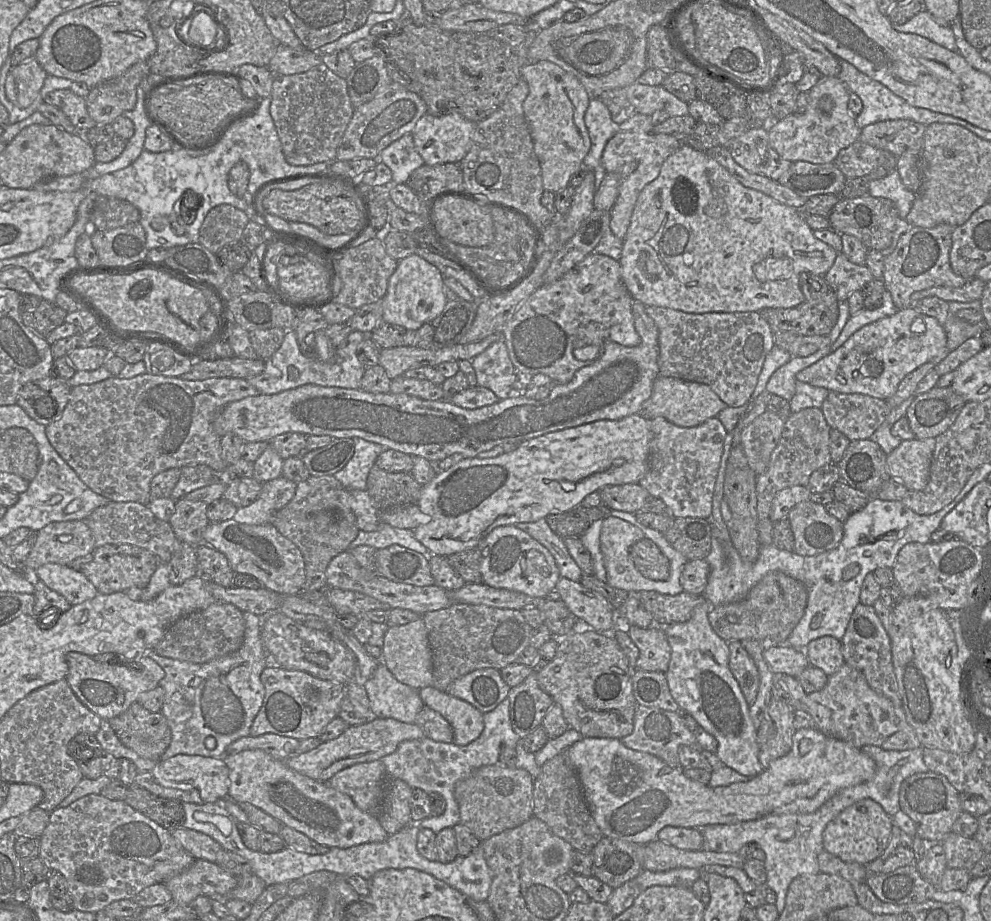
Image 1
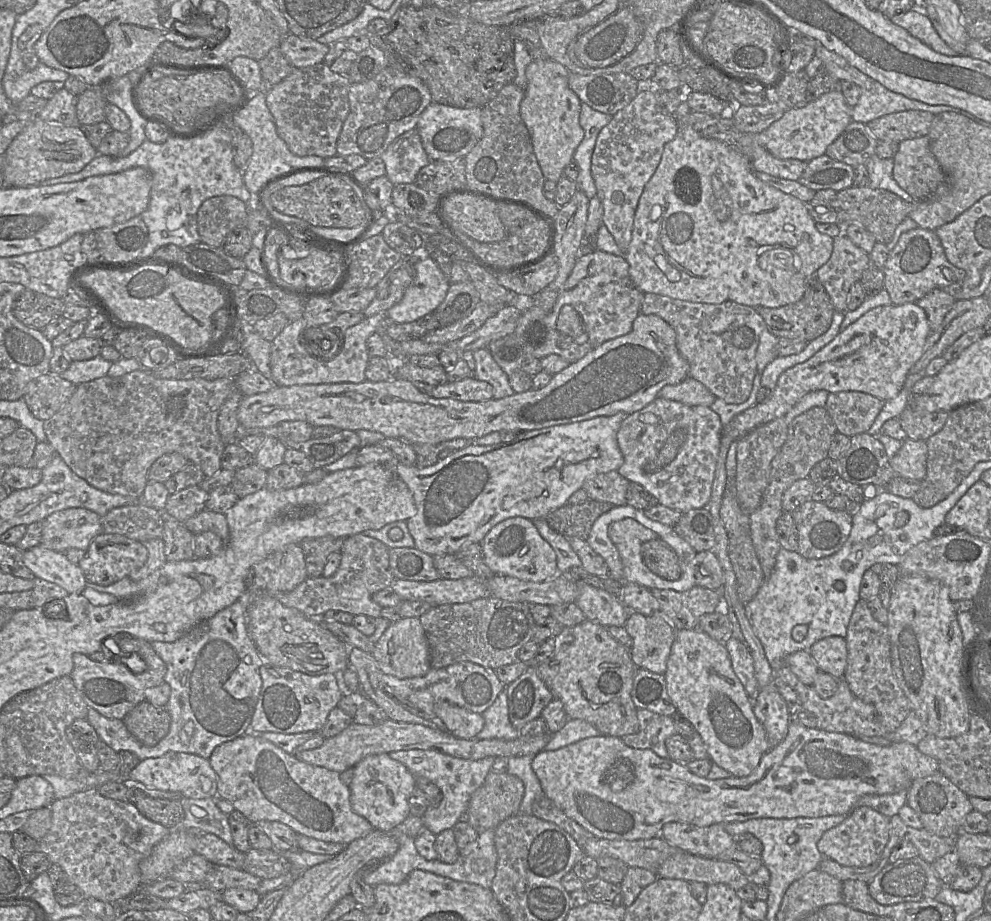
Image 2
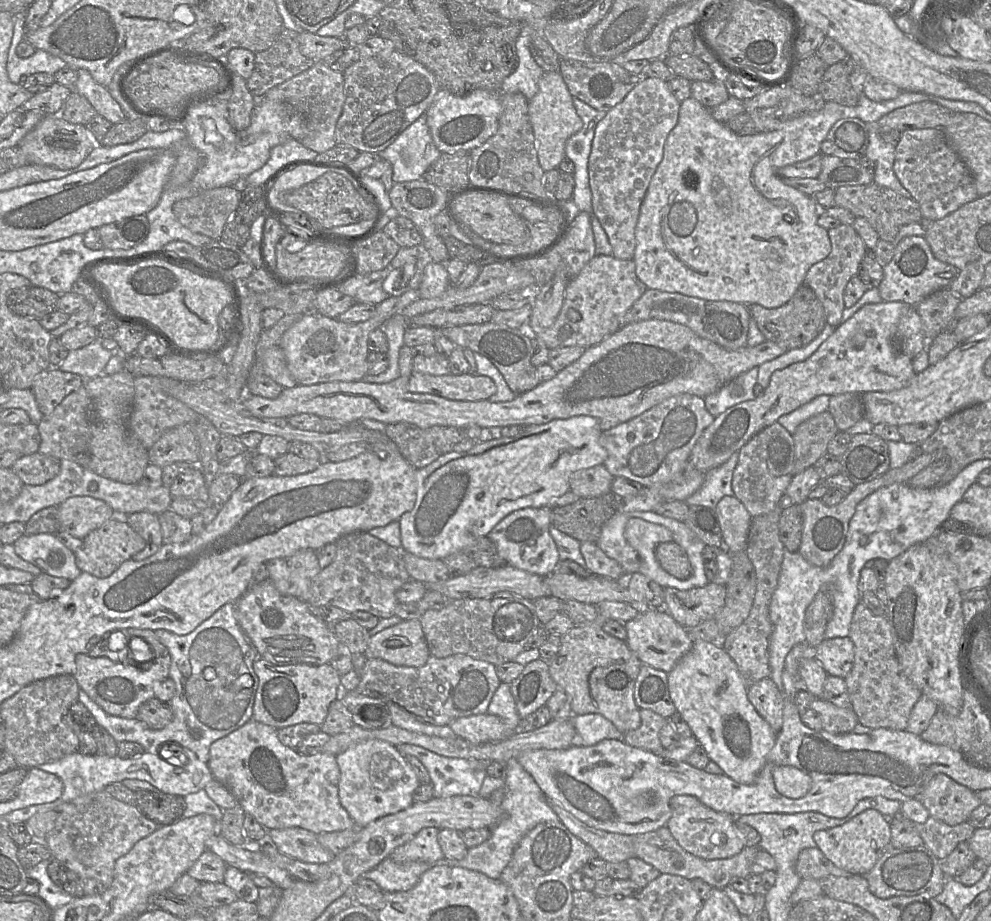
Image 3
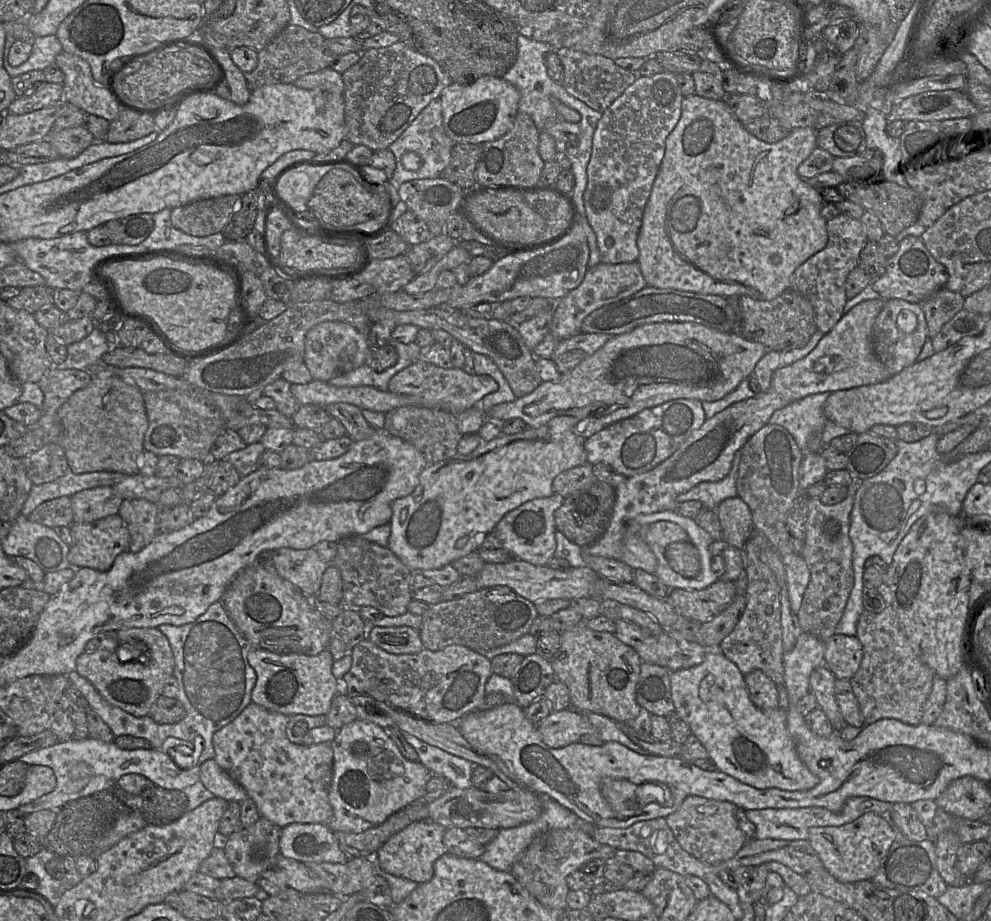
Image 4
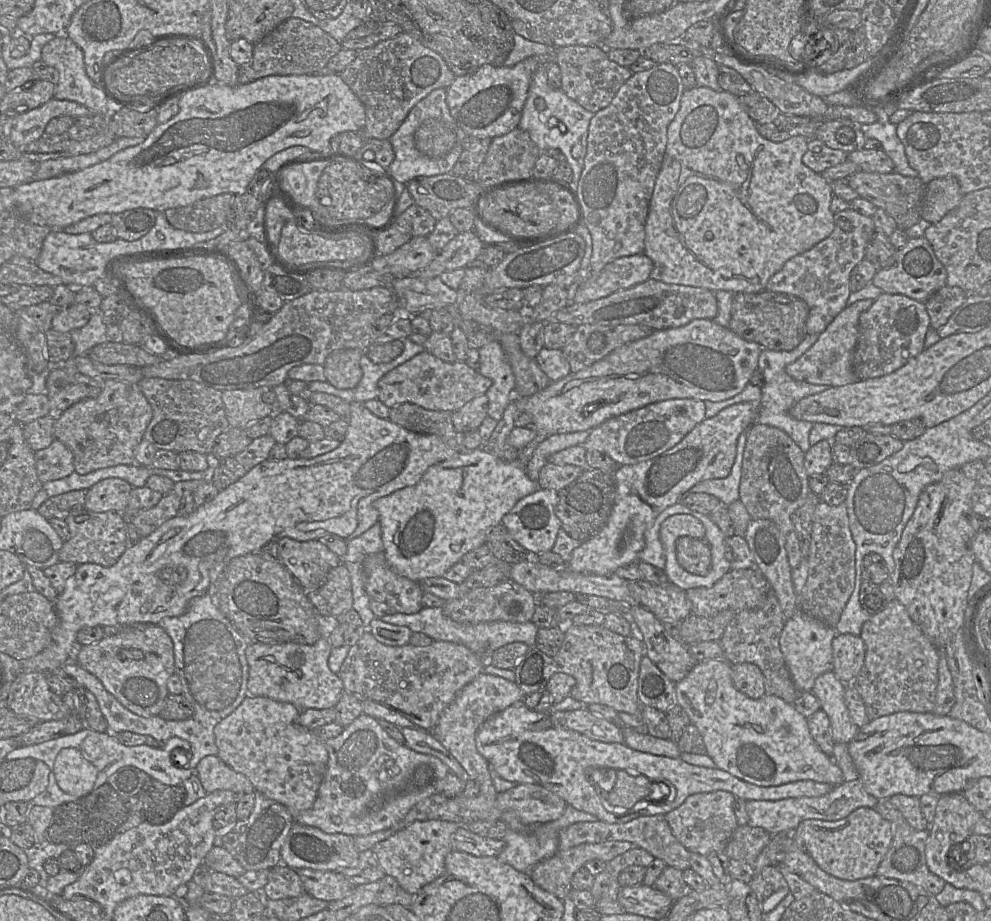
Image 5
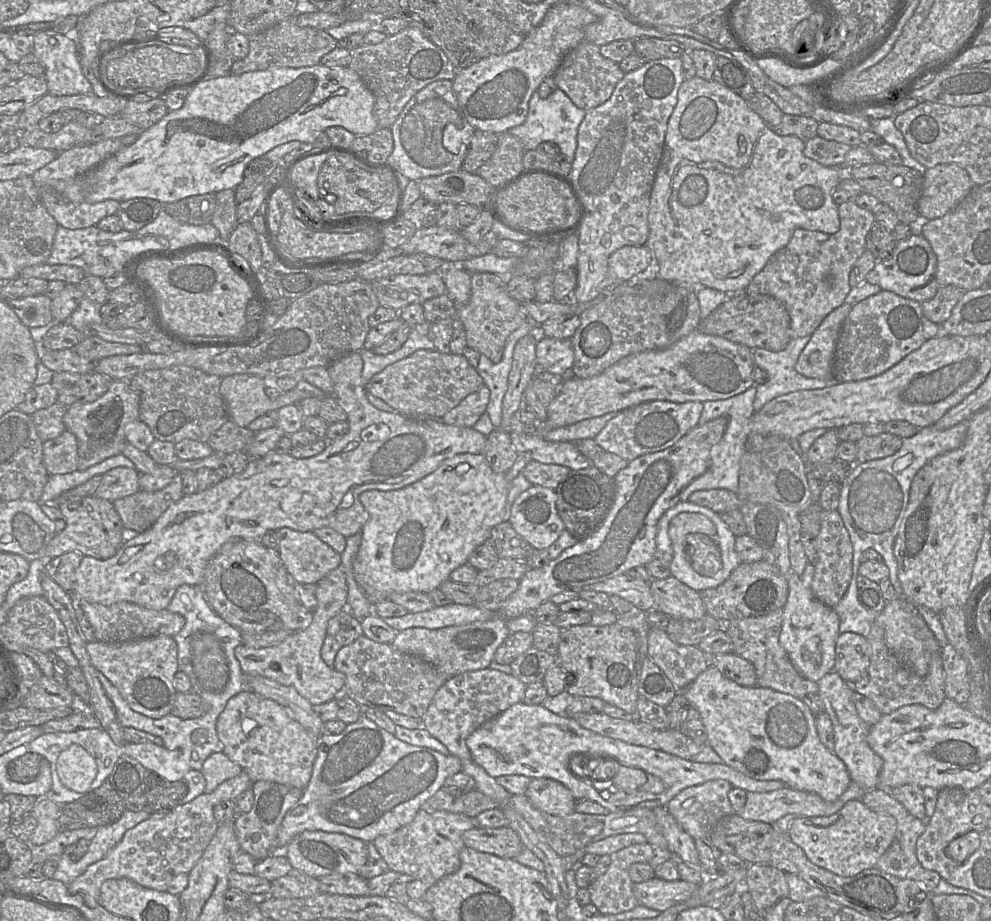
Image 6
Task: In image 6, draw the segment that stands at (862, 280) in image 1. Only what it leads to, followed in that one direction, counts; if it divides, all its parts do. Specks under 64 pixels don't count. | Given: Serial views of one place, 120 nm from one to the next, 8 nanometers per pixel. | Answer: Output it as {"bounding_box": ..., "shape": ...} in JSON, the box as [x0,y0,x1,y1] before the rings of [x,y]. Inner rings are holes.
{"bounding_box":[745,199,875,339],"shape":[[[853,199],[838,205],[840,229],[834,234],[798,228],[786,246],[778,250],[765,267],[751,280],[745,292],[771,296],[782,302],[790,316],[790,336],[792,339],[811,336],[824,318],[834,309],[844,304],[851,290],[849,275],[853,264],[866,250],[866,237],[875,222],[875,215],[859,207]]]}

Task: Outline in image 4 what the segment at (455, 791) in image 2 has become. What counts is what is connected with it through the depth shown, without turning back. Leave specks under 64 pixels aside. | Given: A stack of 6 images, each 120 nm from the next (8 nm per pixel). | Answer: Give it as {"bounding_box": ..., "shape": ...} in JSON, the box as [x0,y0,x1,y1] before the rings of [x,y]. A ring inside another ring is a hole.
{"bounding_box":[403,733,474,789],"shape":[[[403,733],[403,736],[415,749],[419,761],[433,775],[445,777],[450,781],[452,787],[462,789],[472,787],[471,773],[474,764],[470,761],[429,745],[411,734]]]}

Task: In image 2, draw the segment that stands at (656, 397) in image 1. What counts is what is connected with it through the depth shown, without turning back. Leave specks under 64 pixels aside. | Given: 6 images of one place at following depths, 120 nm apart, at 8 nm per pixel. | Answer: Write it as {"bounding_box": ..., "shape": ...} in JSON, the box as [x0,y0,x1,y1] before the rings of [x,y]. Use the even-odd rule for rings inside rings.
{"bounding_box":[658,377,716,407],"shape":[[[687,377],[675,385],[666,385],[658,393],[658,397],[678,401],[688,406],[710,407],[716,397],[701,382]]]}

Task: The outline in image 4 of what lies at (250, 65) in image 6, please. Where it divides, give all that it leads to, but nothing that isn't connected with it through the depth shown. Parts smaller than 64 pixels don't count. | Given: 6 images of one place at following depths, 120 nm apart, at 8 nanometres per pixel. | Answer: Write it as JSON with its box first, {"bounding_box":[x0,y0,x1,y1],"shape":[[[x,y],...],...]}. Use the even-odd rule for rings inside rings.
{"bounding_box":[245,24,339,92],"shape":[[[289,24],[266,47],[258,51],[256,67],[245,73],[247,88],[252,92],[264,85],[293,83],[303,75],[329,67],[336,56],[339,55],[329,50],[326,39],[320,33]]]}

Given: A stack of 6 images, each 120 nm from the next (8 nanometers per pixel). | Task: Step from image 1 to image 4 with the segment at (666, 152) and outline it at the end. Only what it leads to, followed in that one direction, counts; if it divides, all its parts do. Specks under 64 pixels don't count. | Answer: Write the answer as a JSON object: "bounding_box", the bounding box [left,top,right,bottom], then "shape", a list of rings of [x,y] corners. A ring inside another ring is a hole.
{"bounding_box":[583,72,683,263],"shape":[[[672,72],[640,76],[602,112],[597,122],[583,198],[602,263],[638,260],[637,237],[644,209],[664,157],[666,138],[680,119],[683,97]]]}

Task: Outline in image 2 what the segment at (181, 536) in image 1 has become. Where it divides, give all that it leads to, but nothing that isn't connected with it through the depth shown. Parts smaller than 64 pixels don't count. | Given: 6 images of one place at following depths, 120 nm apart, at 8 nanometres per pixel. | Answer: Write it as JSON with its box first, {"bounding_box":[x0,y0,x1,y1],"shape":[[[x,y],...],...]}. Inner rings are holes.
{"bounding_box":[163,485,209,524],"shape":[[[200,485],[190,486],[169,495],[163,512],[184,524],[189,518],[206,509],[208,498],[209,493]]]}

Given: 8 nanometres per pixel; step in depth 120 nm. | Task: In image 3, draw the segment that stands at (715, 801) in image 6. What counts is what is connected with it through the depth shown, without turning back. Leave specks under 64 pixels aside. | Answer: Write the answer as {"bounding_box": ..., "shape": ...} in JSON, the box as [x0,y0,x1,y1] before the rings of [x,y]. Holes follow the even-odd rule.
{"bounding_box":[667,795,744,859],"shape":[[[677,795],[670,800],[672,815],[667,827],[677,843],[690,854],[705,859],[728,859],[740,853],[744,840],[735,825],[735,817],[705,806],[695,796]]]}

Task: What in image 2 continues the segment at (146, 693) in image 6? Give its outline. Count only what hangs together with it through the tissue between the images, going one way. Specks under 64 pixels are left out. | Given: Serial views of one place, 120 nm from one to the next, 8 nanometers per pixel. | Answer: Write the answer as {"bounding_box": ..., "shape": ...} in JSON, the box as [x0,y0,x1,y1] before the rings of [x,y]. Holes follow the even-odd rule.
{"bounding_box":[70,632,167,720],"shape":[[[121,632],[109,636],[103,640],[103,645],[106,645],[107,650],[115,655],[118,653],[119,656],[128,658],[131,654],[137,654],[145,663],[144,670],[134,666],[131,669],[126,663],[121,662],[97,662],[87,655],[75,653],[73,655],[74,668],[70,676],[88,707],[109,719],[122,720],[131,709],[146,700],[147,689],[159,686],[164,682],[167,667],[150,642],[133,637],[128,633]]]}

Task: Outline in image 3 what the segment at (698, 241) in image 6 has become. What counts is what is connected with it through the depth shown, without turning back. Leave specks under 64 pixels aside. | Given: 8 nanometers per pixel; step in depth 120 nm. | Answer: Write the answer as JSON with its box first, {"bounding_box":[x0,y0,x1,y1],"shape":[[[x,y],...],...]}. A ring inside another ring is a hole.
{"bounding_box":[633,97,846,308],"shape":[[[693,97],[682,101],[677,124],[668,134],[664,144],[663,158],[651,178],[640,207],[635,228],[636,248],[633,256],[637,277],[648,289],[677,292],[704,300],[730,301],[744,305],[759,304],[765,308],[777,308],[786,304],[797,289],[804,284],[805,275],[810,267],[829,255],[831,242],[828,231],[817,223],[820,213],[813,196],[808,196],[786,185],[778,172],[782,167],[807,160],[820,153],[821,143],[831,127],[844,117],[846,117],[845,106],[834,101],[826,101],[821,110],[790,119],[777,130],[741,136],[732,132],[725,124],[716,121],[710,109]]]}

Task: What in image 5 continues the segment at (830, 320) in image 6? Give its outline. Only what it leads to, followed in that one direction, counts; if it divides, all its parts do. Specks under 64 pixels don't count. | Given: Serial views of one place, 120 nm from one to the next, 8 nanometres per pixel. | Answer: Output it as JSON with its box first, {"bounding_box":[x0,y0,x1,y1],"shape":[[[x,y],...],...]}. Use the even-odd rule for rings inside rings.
{"bounding_box":[786,300,874,387],"shape":[[[859,300],[847,305],[819,335],[817,341],[797,360],[786,366],[787,374],[797,381],[829,387],[843,386],[859,380],[852,366],[857,344],[859,317],[868,310],[874,300]]]}

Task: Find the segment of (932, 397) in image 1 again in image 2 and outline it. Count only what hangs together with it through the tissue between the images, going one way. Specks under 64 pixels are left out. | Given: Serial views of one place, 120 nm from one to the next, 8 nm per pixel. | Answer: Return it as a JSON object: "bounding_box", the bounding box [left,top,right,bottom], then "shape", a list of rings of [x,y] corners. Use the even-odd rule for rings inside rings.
{"bounding_box":[898,404,949,441],"shape":[[[907,404],[898,419],[907,438],[926,441],[943,428],[948,416],[949,412],[947,411],[914,411]]]}

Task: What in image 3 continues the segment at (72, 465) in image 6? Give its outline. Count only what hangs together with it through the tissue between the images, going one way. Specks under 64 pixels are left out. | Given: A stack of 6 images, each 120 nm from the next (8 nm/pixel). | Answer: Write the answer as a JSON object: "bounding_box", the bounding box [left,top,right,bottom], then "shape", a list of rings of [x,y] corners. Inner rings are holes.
{"bounding_box":[11,452,60,485],"shape":[[[40,452],[22,456],[11,467],[25,485],[43,485],[60,472],[60,459]]]}

